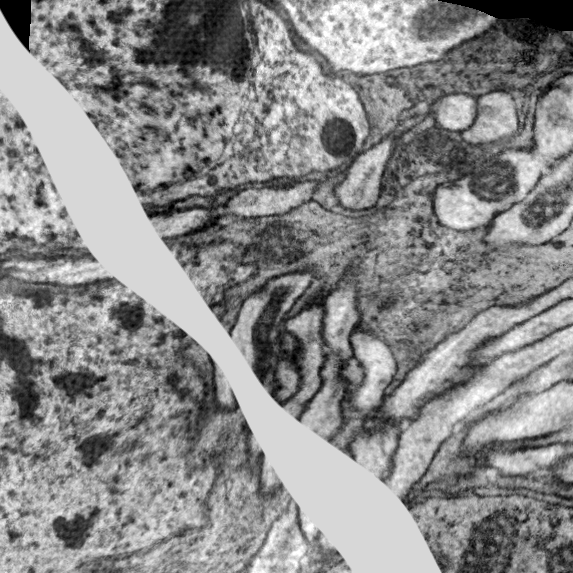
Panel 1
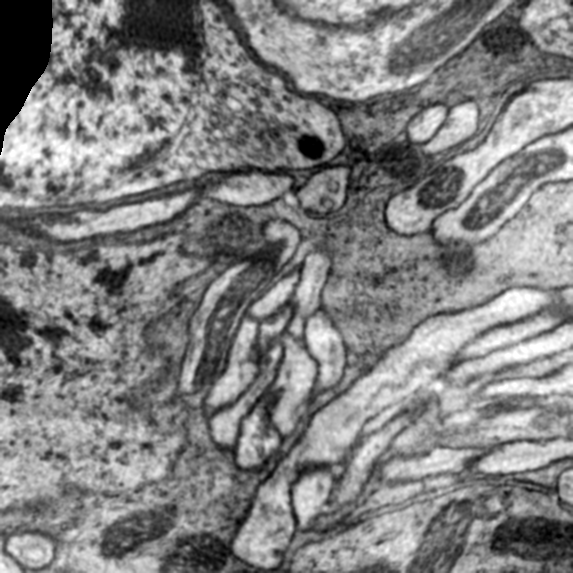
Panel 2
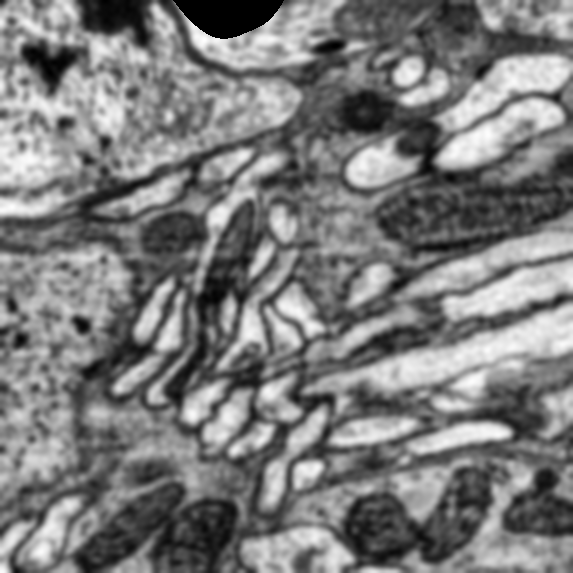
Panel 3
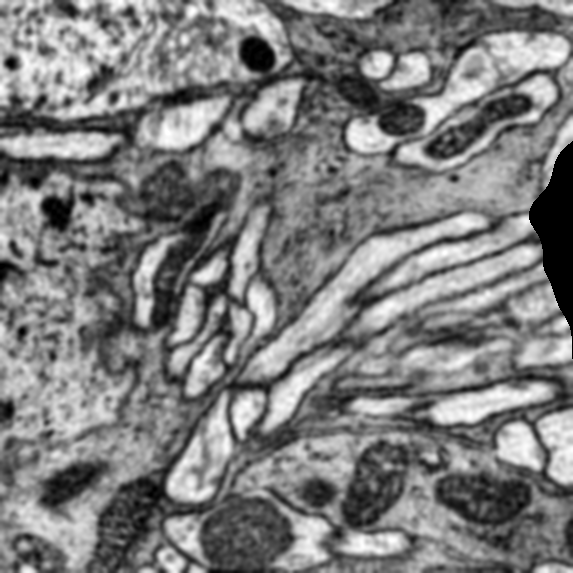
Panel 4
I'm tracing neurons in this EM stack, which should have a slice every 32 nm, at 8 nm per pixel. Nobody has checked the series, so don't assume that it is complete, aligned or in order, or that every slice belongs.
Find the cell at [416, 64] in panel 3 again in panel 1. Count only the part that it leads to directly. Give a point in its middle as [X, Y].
[455, 112]

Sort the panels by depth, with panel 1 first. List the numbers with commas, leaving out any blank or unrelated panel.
1, 4, 2, 3

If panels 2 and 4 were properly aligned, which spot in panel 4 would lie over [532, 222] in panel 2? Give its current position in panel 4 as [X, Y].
[499, 159]

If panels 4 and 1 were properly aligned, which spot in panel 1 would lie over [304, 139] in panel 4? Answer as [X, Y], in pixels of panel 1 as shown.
[392, 213]

